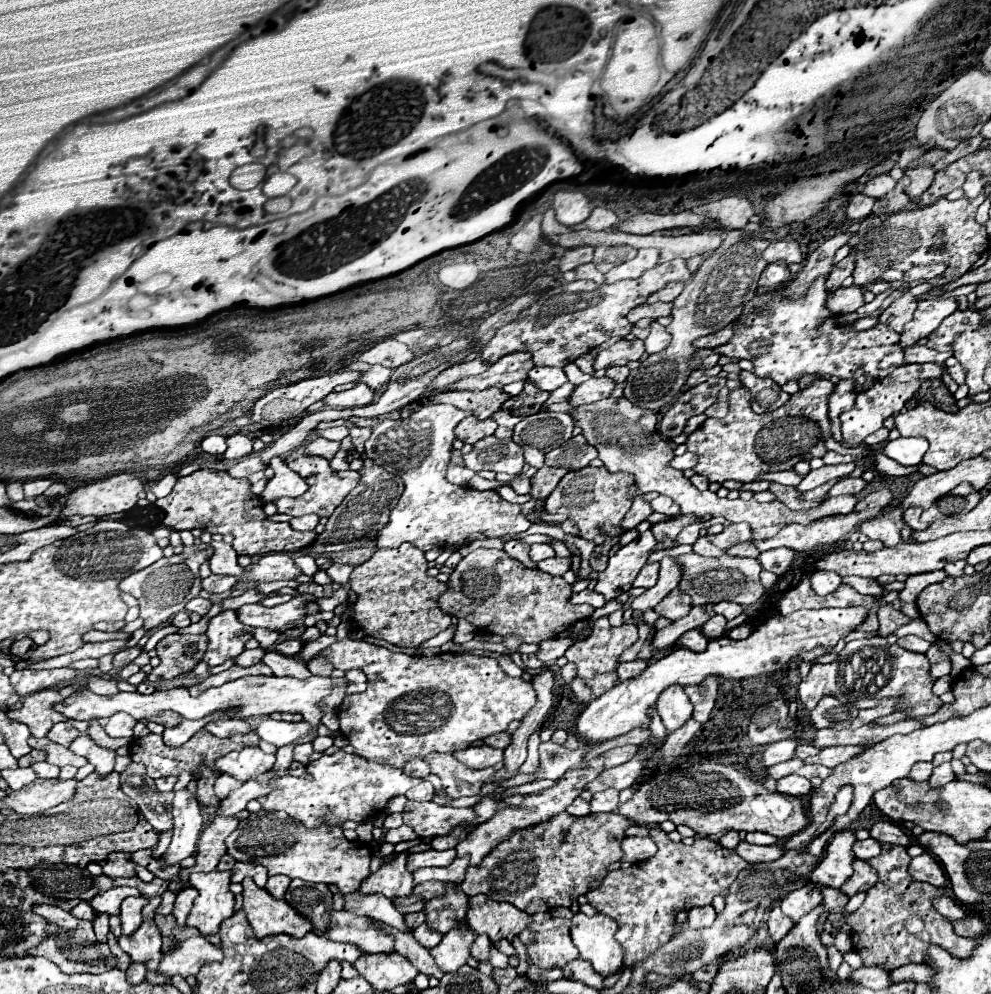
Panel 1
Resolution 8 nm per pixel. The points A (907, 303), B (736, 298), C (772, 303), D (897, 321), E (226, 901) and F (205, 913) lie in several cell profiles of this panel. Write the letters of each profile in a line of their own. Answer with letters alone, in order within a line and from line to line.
A D
B
C
E F

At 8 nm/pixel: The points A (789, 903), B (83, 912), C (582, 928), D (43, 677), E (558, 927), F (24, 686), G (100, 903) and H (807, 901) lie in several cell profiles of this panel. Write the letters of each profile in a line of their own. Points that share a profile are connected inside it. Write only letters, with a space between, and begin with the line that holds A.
A H
B
C
D F
E
G

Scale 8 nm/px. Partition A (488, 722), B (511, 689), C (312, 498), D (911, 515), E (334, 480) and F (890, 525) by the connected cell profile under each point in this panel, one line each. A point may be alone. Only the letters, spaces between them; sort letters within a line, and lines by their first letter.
A B
C E
D
F

